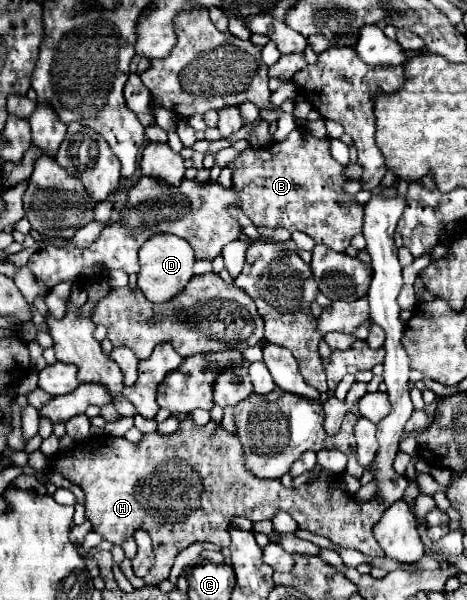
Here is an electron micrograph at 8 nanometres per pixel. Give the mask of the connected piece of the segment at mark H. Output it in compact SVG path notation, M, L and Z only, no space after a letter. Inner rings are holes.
M185 418L179 432L171 436L161 436L159 432L145 434L137 444L105 434L93 436L83 444L75 444L69 452L53 456L49 470L59 472L63 478L77 484L85 492L87 518L93 524L93 532L101 534L105 540L121 546L123 540L135 530L145 530L151 536L155 552L151 574L157 574L157 580L167 580L173 558L195 542L213 542L225 548L229 522L235 516L249 520L269 520L281 510L289 512L301 530L325 536L341 548L353 548L371 558L385 556L373 538L373 526L379 522L385 510L379 500L371 498L369 502L361 504L357 498L343 492L339 476L331 476L331 472L321 472L319 482L313 482L309 488L285 488L279 480L255 480L255 476L243 468L243 448L237 434L229 434L221 424L215 422L209 422L205 428L197 428L191 418Z

